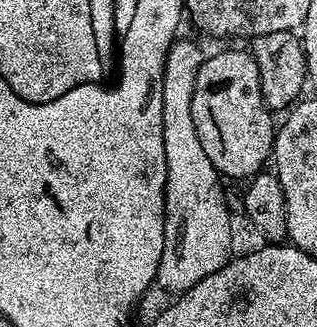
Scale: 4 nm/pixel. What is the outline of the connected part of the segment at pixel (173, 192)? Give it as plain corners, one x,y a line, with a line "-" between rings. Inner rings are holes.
181,37
172,43
168,50
166,64
164,65
164,79
162,80
162,140
166,148
166,188
164,189
164,247
162,248
162,260
158,264
158,272
156,273
155,285
161,286
166,293
171,296
179,296
185,294
190,288
194,288
194,284
198,284
198,280
206,280
206,276
210,276
214,272
218,272
218,268
222,268
230,261
232,250
232,214
228,211
228,202
224,199
224,186
221,174
216,171
214,164
210,164
210,156
206,156
206,151
202,148
202,140
198,140
198,128
194,128
194,112
192,111
192,101
194,100
194,80
198,80
198,68
202,68
206,57
205,51
200,51
200,46
190,39

